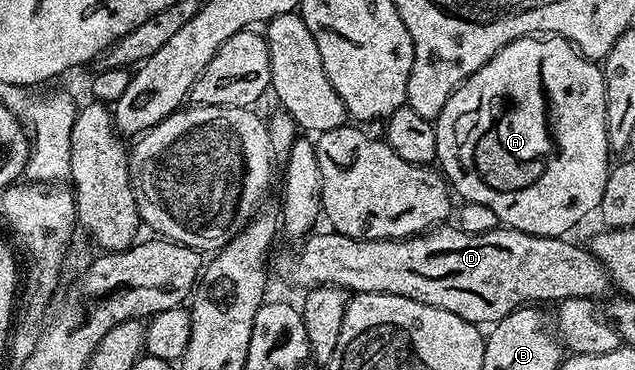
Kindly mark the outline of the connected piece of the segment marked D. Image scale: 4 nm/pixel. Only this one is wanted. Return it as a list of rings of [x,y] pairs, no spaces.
[[[437,225],[421,235],[408,239],[355,239],[339,235],[331,229],[309,234],[301,249],[292,252],[282,261],[283,269],[291,281],[303,289],[317,286],[343,287],[350,293],[373,291],[383,295],[410,297],[450,313],[458,313],[466,321],[477,325],[495,325],[500,319],[525,305],[536,305],[539,299],[591,299],[610,287],[608,270],[594,258],[591,250],[575,247],[564,237],[531,235],[513,227],[499,225],[486,232],[464,232],[458,225]]]

